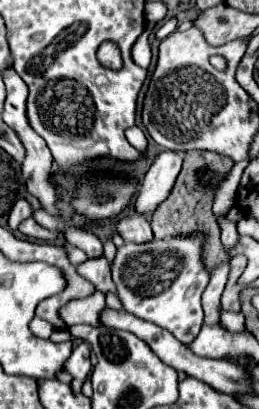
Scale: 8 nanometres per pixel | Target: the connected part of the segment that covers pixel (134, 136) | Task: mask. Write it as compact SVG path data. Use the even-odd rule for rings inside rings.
M132 126L132 128L128 128L126 130L126 138L128 138L128 142L136 148L136 150L146 150L146 136L144 136L144 132L138 128L138 126Z

